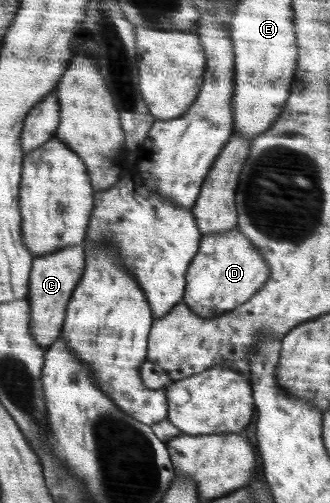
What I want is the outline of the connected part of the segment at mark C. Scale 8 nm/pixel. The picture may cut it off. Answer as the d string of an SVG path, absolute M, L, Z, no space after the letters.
M81 245L64 247L61 250L35 258L35 267L31 275L32 331L36 342L40 342L46 351L50 350L56 338L62 335L64 319L72 292L80 282L85 268L85 249Z

